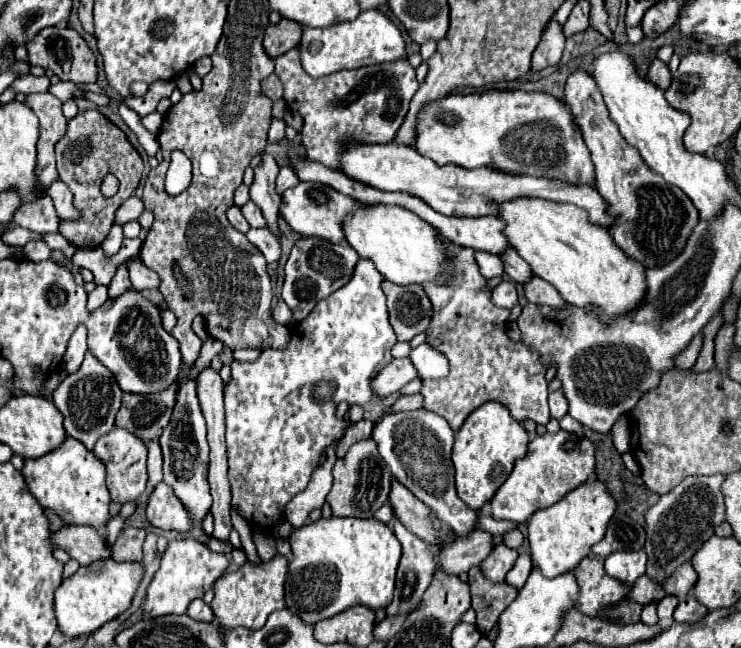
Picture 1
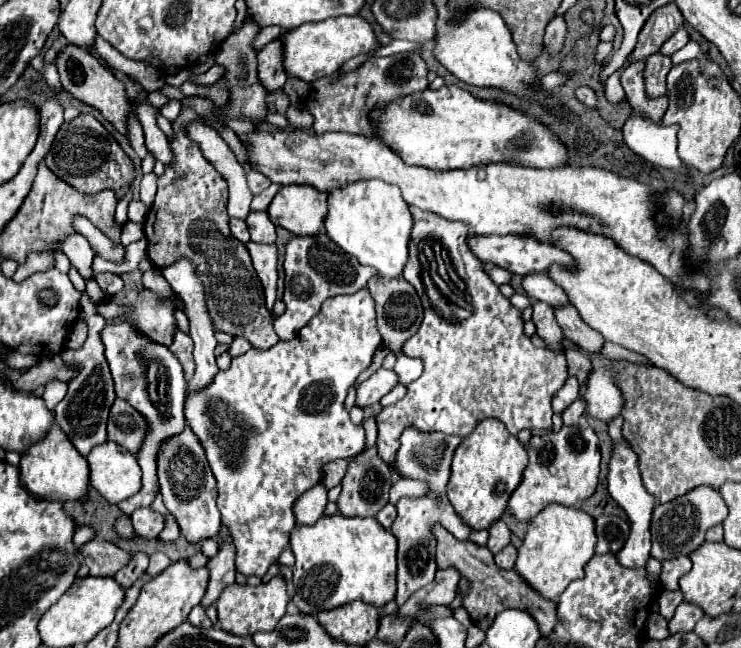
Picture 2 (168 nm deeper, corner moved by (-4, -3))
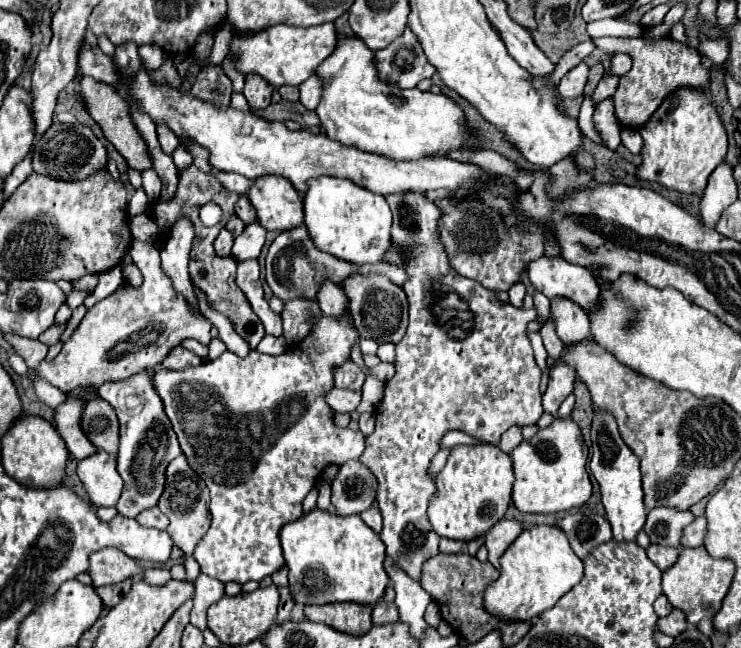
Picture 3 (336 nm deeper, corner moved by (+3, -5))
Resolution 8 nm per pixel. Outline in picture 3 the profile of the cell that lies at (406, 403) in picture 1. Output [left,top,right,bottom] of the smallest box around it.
[332,462,376,514]

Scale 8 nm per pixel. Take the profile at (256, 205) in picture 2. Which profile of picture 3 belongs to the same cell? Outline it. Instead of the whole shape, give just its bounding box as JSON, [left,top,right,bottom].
[236,196,254,224]

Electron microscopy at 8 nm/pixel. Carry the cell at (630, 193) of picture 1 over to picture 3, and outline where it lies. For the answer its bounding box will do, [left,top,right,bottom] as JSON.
[558,62,588,100]

